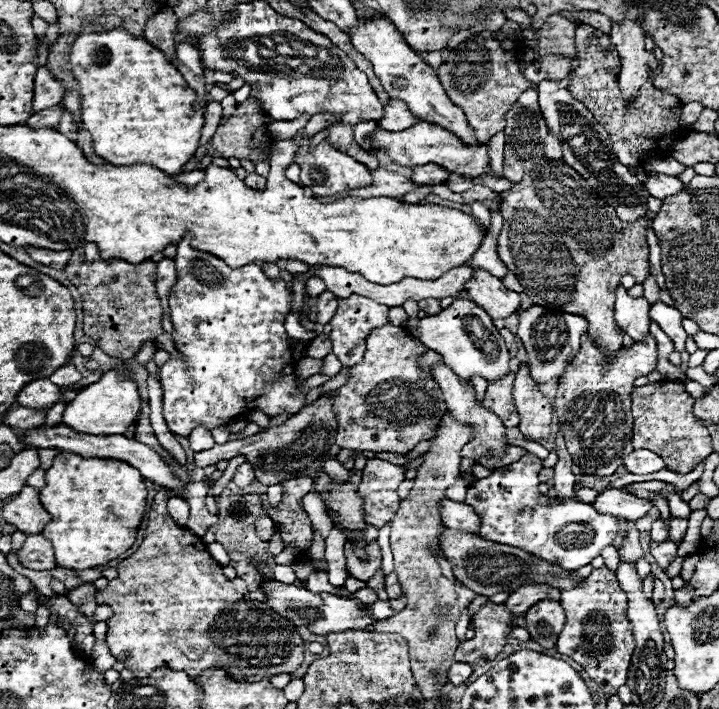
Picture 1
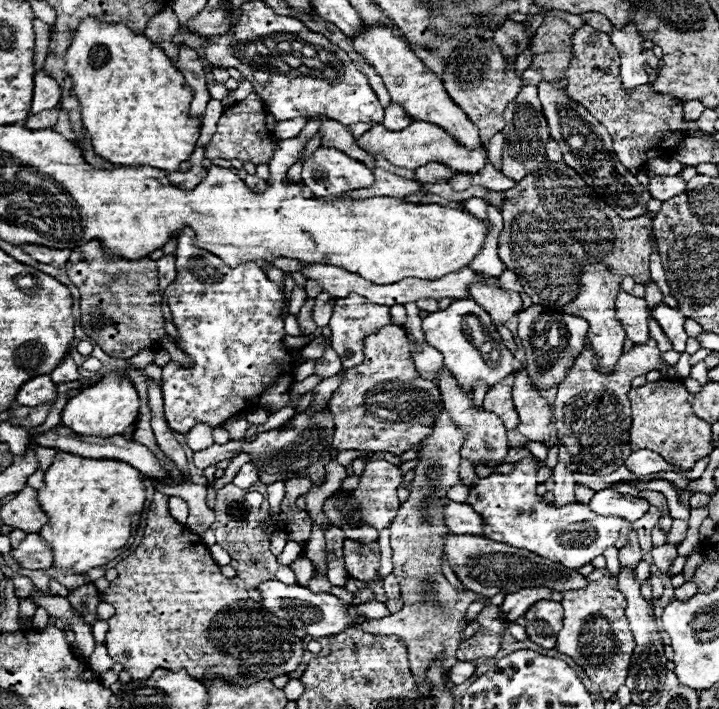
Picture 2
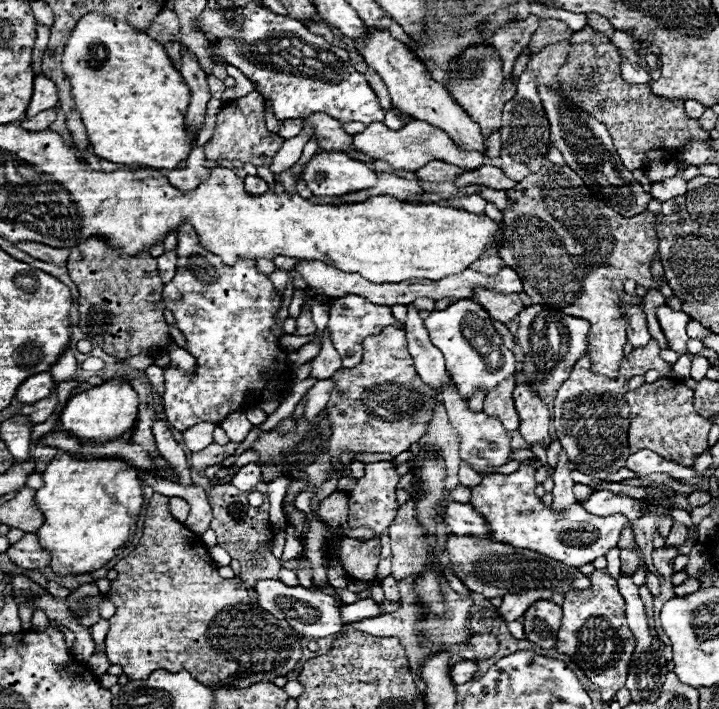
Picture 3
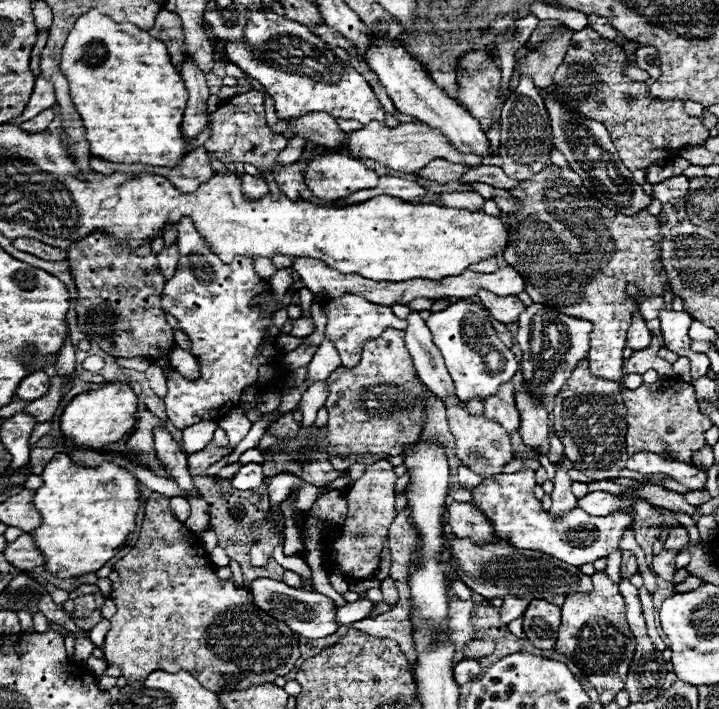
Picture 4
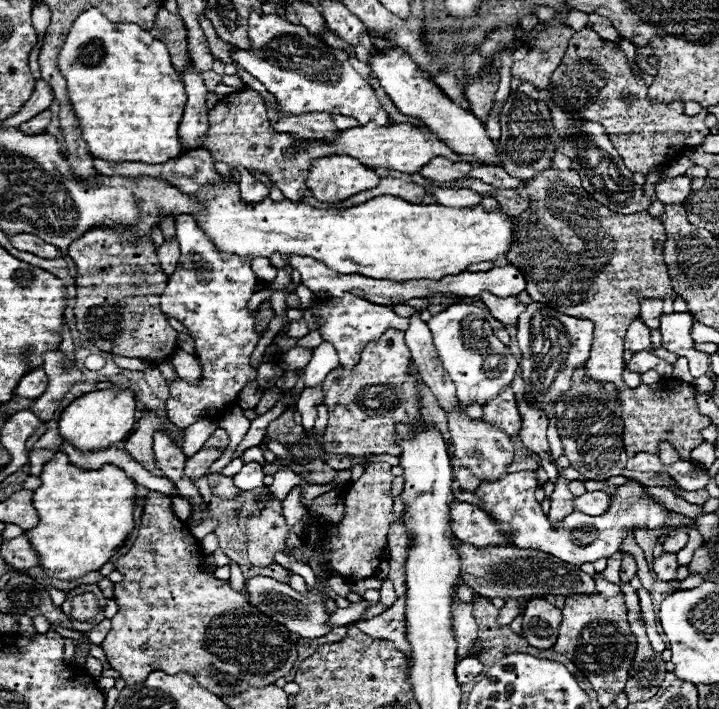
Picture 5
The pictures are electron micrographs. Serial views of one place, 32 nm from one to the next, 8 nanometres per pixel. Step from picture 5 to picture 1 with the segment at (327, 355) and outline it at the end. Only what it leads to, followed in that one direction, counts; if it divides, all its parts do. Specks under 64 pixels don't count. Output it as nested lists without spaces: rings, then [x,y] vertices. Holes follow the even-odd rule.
[[[328,352],[328,356],[322,358],[322,370],[320,370],[320,374],[324,374],[324,376],[336,376],[340,370],[342,370],[340,360],[336,358],[334,352]]]

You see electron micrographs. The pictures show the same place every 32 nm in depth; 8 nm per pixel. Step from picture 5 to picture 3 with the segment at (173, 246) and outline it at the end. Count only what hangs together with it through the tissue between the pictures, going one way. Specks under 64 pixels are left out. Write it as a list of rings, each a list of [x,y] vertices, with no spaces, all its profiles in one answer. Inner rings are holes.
[[[170,250],[170,252],[164,252],[162,256],[158,256],[158,270],[160,270],[164,284],[170,282],[176,274],[176,260],[178,260],[176,250]]]

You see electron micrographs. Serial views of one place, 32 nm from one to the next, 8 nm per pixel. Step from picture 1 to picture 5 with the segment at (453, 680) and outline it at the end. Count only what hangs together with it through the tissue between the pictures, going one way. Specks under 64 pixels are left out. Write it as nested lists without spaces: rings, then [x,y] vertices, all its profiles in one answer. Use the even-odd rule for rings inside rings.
[[[466,656],[456,664],[456,678],[460,684],[466,684],[466,682],[472,682],[482,670],[484,670],[484,666],[478,658]]]

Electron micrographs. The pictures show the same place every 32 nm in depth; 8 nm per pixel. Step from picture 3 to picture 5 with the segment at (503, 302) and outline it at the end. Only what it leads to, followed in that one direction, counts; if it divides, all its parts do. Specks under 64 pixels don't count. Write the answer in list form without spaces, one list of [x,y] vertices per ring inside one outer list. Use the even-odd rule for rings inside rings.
[[[482,292],[480,294],[480,300],[488,306],[488,310],[492,312],[492,316],[502,322],[504,326],[514,326],[518,322],[518,316],[526,310],[526,306],[514,296],[508,296],[508,298],[500,298],[500,296],[494,296],[490,292]]]

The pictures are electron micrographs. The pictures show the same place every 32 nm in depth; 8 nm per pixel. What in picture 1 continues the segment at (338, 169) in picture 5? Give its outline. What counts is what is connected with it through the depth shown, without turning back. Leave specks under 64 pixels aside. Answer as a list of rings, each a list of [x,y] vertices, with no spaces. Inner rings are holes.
[[[302,132],[294,136],[294,140],[300,140],[300,150],[296,152],[296,164],[300,164],[300,184],[308,186],[316,196],[332,196],[336,192],[346,192],[354,188],[364,188],[372,184],[372,172],[354,160],[352,156],[332,148],[328,142],[318,144],[314,150],[310,150],[310,140],[302,138]]]

